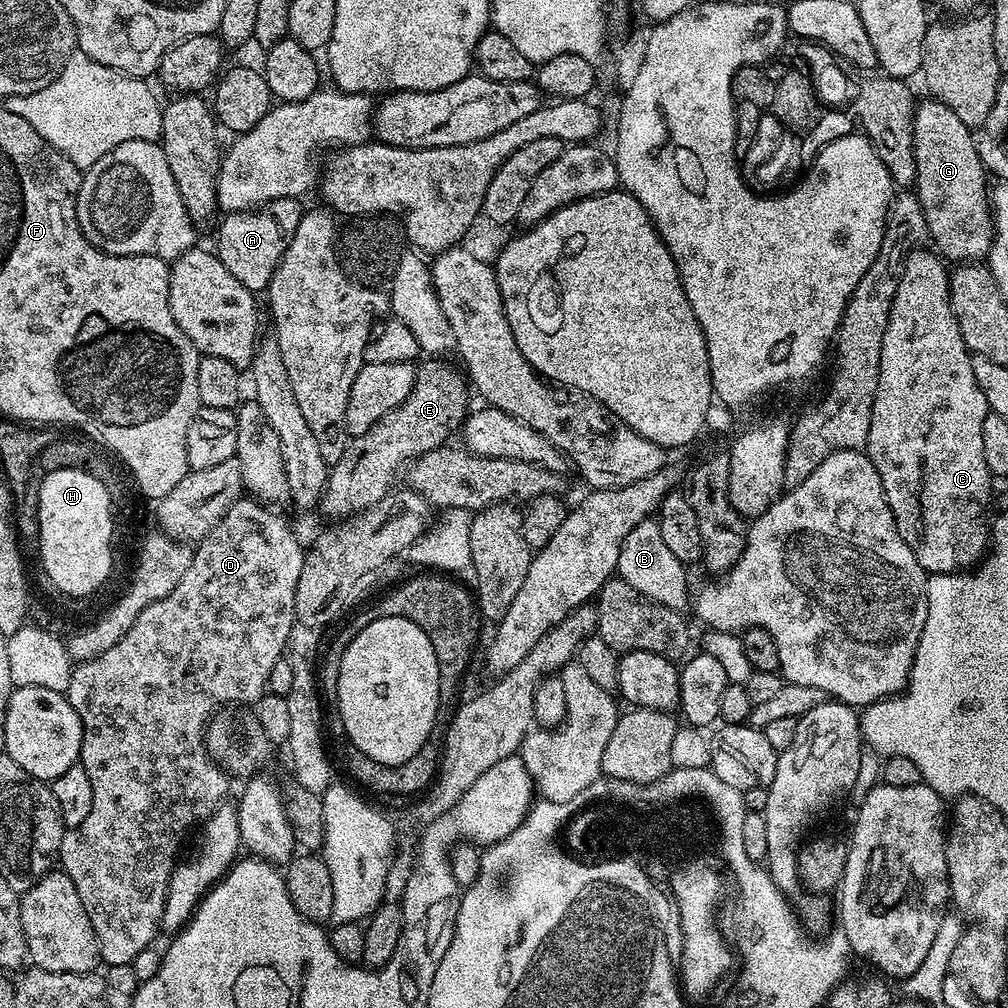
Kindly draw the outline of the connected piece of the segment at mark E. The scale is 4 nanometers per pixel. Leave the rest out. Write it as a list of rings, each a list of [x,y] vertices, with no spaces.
[[[428,358],[425,361],[416,369],[414,390],[406,394],[406,402],[390,410],[390,414],[378,418],[378,422],[374,422],[366,434],[351,437],[346,454],[342,454],[342,458],[331,465],[328,484],[318,505],[319,511],[329,516],[329,521],[339,522],[377,504],[383,496],[393,491],[392,475],[400,467],[401,471],[422,454],[445,447],[451,441],[448,439],[452,432],[461,431],[470,411],[470,388],[461,369],[443,364],[445,361],[440,358]]]

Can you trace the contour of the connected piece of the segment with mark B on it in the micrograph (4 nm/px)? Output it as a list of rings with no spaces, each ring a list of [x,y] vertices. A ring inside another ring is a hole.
[[[649,518],[638,522],[620,547],[618,554],[618,566],[616,567],[619,579],[625,580],[634,590],[646,594],[654,602],[658,602],[667,608],[673,608],[676,612],[684,612],[687,604],[690,604],[690,588],[688,592],[689,569],[666,547],[662,539],[659,519]]]

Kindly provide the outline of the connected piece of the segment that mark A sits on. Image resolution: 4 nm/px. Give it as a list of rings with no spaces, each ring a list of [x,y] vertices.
[[[295,196],[278,198],[271,204],[250,212],[229,212],[223,217],[220,229],[216,232],[214,251],[219,256],[222,266],[242,282],[242,286],[253,294],[260,294],[267,289],[274,270],[280,265],[294,230],[303,218],[305,209]]]

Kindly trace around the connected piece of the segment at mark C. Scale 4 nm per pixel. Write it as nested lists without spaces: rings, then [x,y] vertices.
[[[924,246],[909,252],[904,259],[902,274],[898,278],[898,286],[894,290],[894,302],[890,306],[890,318],[886,326],[886,334],[882,338],[882,354],[880,355],[880,369],[878,370],[878,390],[874,394],[874,406],[870,414],[870,434],[866,451],[870,462],[874,462],[874,470],[878,470],[878,478],[882,478],[882,490],[886,494],[886,502],[894,514],[894,522],[898,526],[898,534],[914,550],[914,558],[929,574],[938,572],[958,572],[973,567],[987,553],[990,547],[990,528],[984,524],[984,507],[993,499],[992,483],[994,477],[986,466],[986,454],[982,454],[982,422],[990,414],[986,394],[978,386],[978,378],[974,378],[972,366],[973,353],[968,351],[966,342],[962,338],[962,330],[958,330],[958,318],[954,318],[954,310],[950,302],[948,289],[949,269],[944,269],[945,261],[935,251],[927,252]]]

